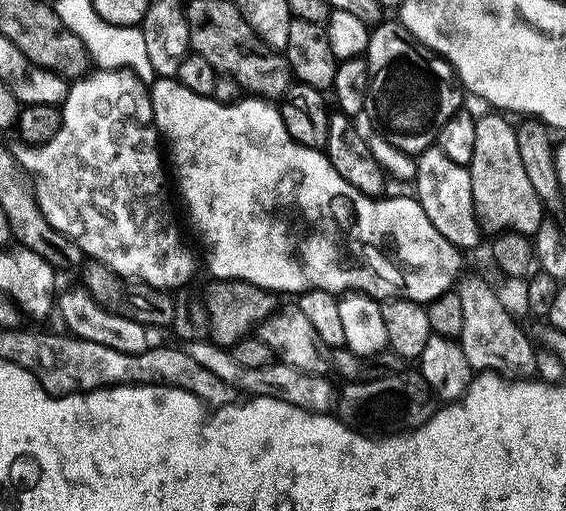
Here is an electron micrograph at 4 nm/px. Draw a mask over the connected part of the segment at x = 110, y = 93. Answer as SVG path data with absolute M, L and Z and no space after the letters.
M97 69L73 81L68 87L57 134L44 145L21 150L18 161L31 175L32 188L46 220L78 244L91 261L109 266L126 280L144 282L159 290L172 292L189 285L192 258L180 239L180 230L164 195L166 162L152 121L152 100L139 78L127 70Z

